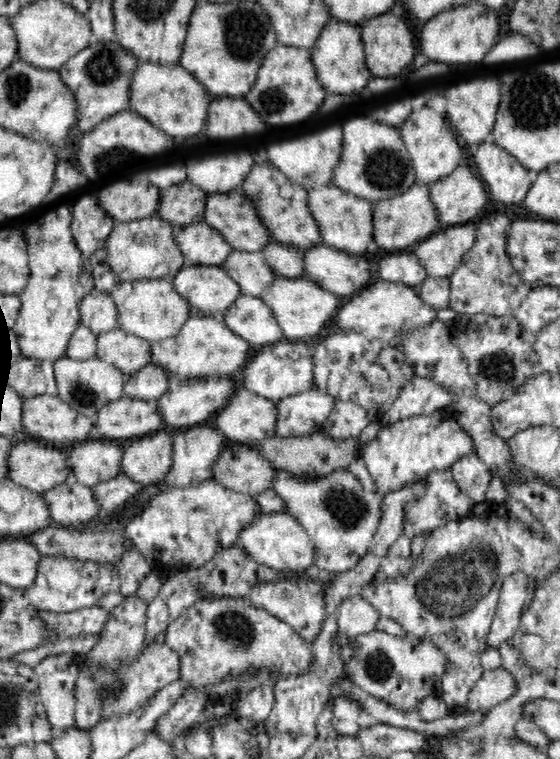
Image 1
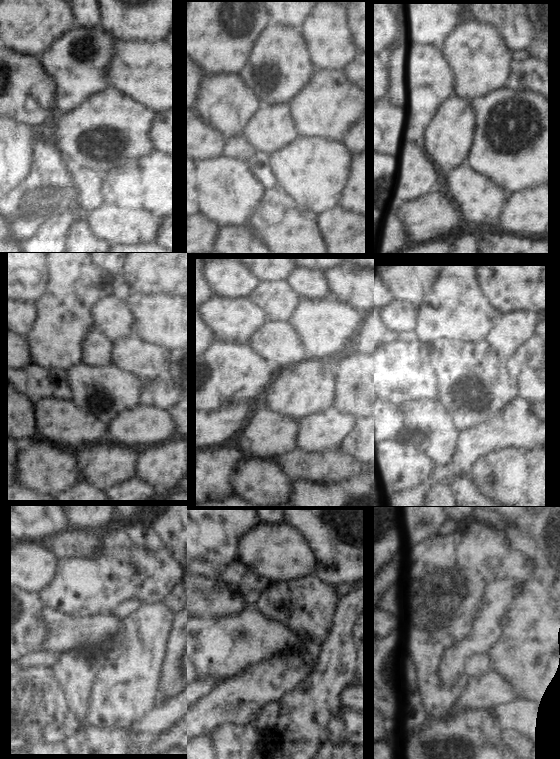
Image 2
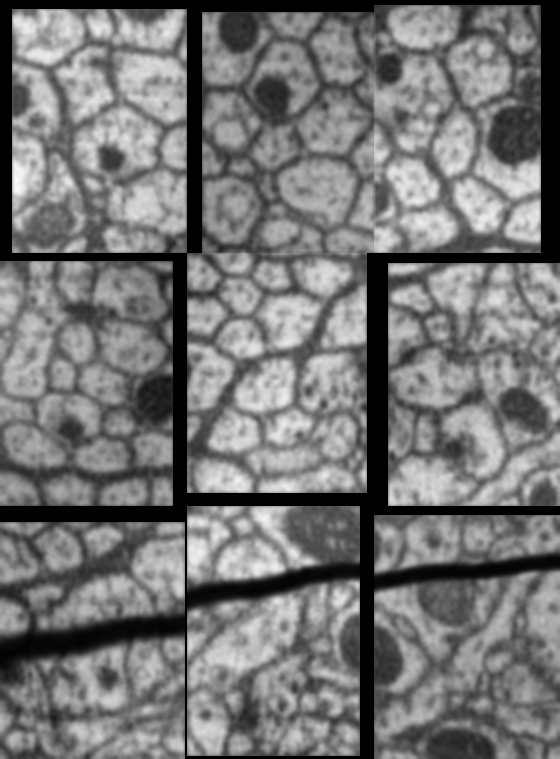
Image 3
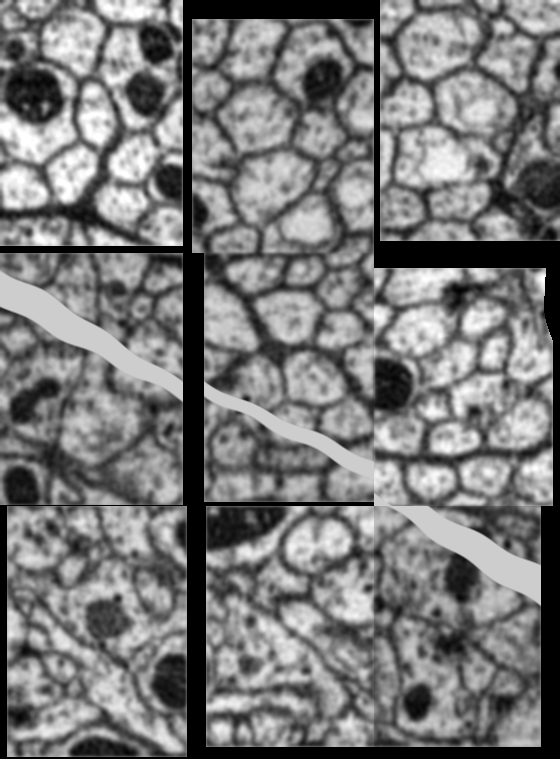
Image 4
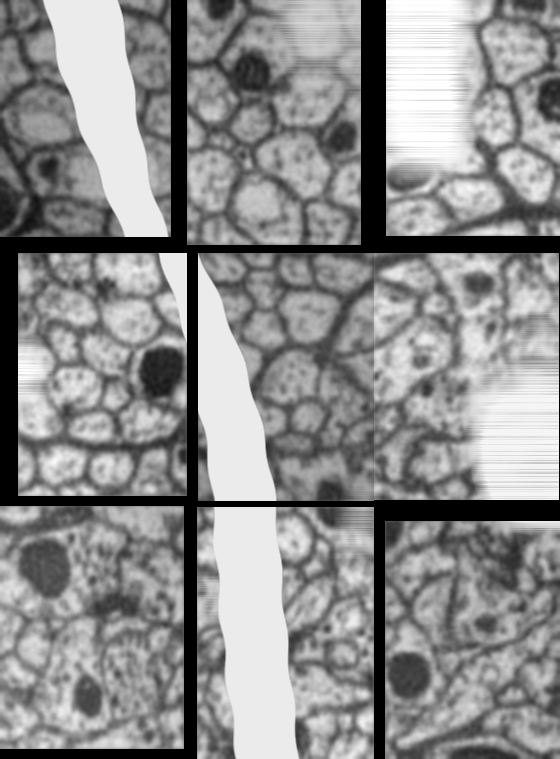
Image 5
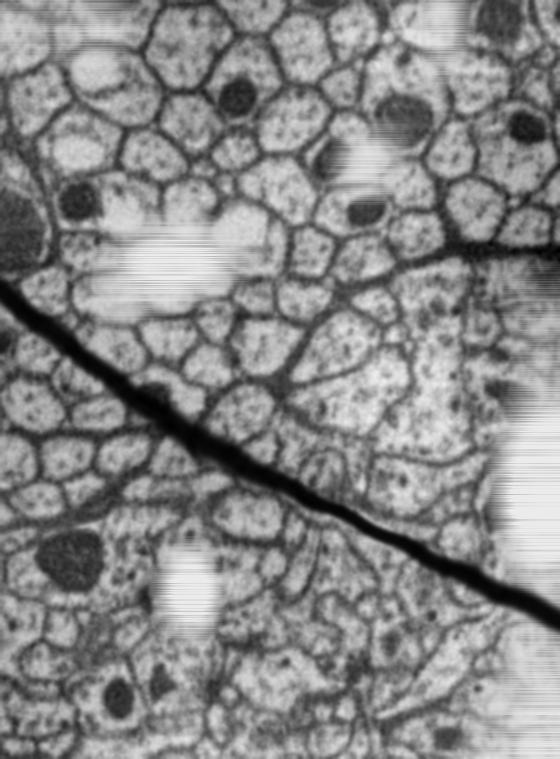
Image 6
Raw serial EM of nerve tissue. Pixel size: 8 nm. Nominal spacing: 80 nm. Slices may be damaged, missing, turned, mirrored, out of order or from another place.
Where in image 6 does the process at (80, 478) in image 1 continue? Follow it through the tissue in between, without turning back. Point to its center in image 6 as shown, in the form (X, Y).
(62, 458)

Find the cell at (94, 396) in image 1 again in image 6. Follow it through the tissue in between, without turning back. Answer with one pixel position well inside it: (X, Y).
(78, 376)

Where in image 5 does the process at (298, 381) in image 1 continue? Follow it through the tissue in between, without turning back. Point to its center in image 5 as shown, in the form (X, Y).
(291, 376)

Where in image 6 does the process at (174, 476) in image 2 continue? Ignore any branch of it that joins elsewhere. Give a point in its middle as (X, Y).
(119, 454)

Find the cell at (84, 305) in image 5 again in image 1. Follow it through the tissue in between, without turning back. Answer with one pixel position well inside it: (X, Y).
(97, 312)

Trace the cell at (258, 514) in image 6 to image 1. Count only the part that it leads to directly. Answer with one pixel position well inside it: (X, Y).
(277, 541)

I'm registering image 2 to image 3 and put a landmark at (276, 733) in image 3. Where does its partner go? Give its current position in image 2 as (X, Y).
(301, 758)

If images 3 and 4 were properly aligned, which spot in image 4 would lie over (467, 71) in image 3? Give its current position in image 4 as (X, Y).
(80, 36)

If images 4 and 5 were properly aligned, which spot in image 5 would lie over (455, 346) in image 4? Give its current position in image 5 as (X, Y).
(107, 337)

